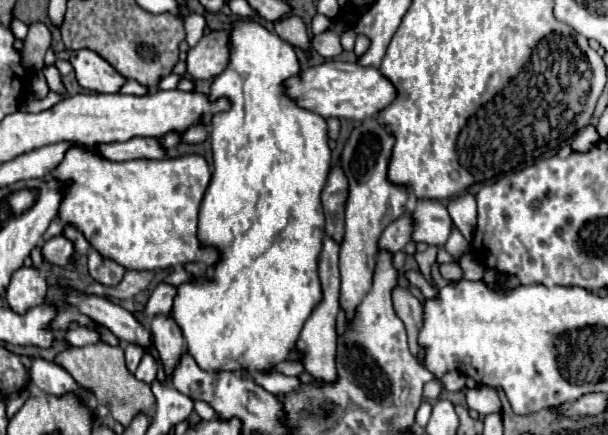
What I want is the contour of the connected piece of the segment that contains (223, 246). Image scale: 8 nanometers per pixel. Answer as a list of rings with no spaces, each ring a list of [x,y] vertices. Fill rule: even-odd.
[[[233,20],[229,30],[229,66],[213,80],[209,100],[217,102],[219,98],[227,98],[231,102],[229,110],[217,112],[211,116],[211,146],[213,146],[213,178],[205,192],[201,212],[199,212],[199,240],[203,246],[217,246],[221,252],[221,262],[215,266],[215,272],[211,278],[205,280],[193,280],[191,284],[181,284],[177,288],[175,304],[173,304],[173,318],[183,330],[183,336],[187,340],[187,350],[195,358],[195,361],[203,370],[233,370],[247,368],[251,374],[261,374],[265,370],[271,370],[275,362],[281,360],[297,360],[295,352],[295,340],[301,332],[301,326],[313,312],[313,308],[321,302],[321,284],[317,276],[317,258],[321,252],[321,238],[323,238],[323,208],[321,208],[321,192],[325,188],[329,170],[331,170],[331,150],[327,144],[327,120],[311,110],[305,110],[297,106],[297,102],[285,92],[285,80],[301,74],[301,62],[289,42],[285,42],[281,36],[269,32],[263,24],[257,20]]]

